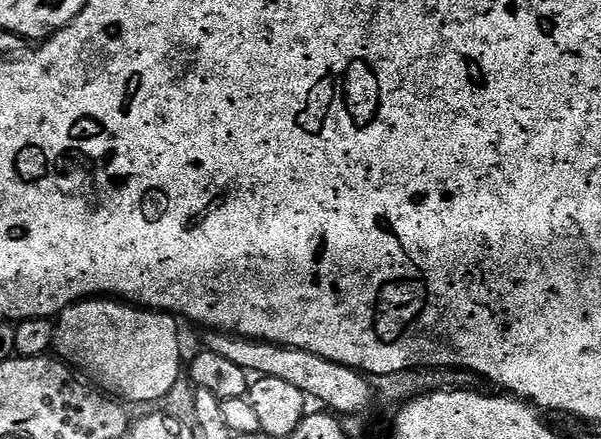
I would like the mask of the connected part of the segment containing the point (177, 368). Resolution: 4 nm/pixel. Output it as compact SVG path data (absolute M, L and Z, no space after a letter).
M90 299L70 305L58 314L54 326L54 349L57 356L75 370L83 374L95 373L102 380L101 388L119 398L128 401L158 399L168 394L184 373L178 324L177 316L144 309L133 303Z

